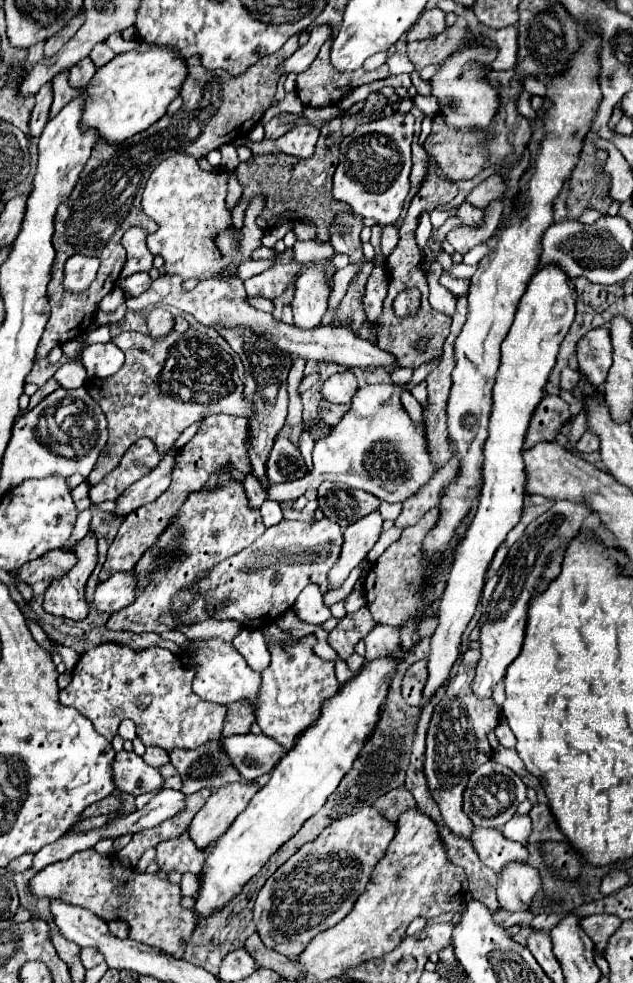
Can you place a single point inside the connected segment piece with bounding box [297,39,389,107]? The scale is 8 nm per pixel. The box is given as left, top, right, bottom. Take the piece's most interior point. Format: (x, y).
(320, 85)

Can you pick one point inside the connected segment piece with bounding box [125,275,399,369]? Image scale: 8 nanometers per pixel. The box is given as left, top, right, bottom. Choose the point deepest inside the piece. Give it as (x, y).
(212, 302)

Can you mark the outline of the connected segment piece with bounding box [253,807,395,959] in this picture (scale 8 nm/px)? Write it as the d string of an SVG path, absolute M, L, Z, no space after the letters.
M365 807L355 815L347 815L343 819L335 819L325 831L311 843L305 843L283 867L279 867L263 885L255 899L253 907L253 923L257 927L257 933L261 941L271 941L271 949L279 951L281 955L293 959L305 951L305 947L311 943L311 939L335 923L339 923L343 917L349 915L349 911L355 905L355 899L365 891L367 883L371 881L371 871L379 863L379 859L387 853L387 847L393 839L395 823L387 823L383 815L379 815L377 809Z

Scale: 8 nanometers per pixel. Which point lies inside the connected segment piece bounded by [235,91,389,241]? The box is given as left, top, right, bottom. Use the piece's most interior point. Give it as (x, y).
(295, 188)

